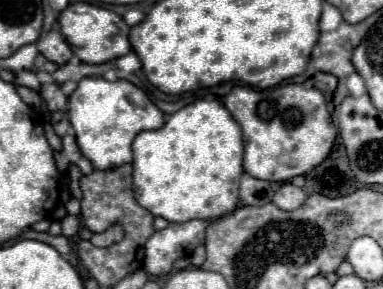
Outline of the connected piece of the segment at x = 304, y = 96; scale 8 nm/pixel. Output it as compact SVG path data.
M284 84L258 92L250 86L234 86L222 102L244 132L244 170L254 178L288 182L324 162L334 146L336 128L324 94L316 88L306 90L300 84Z

